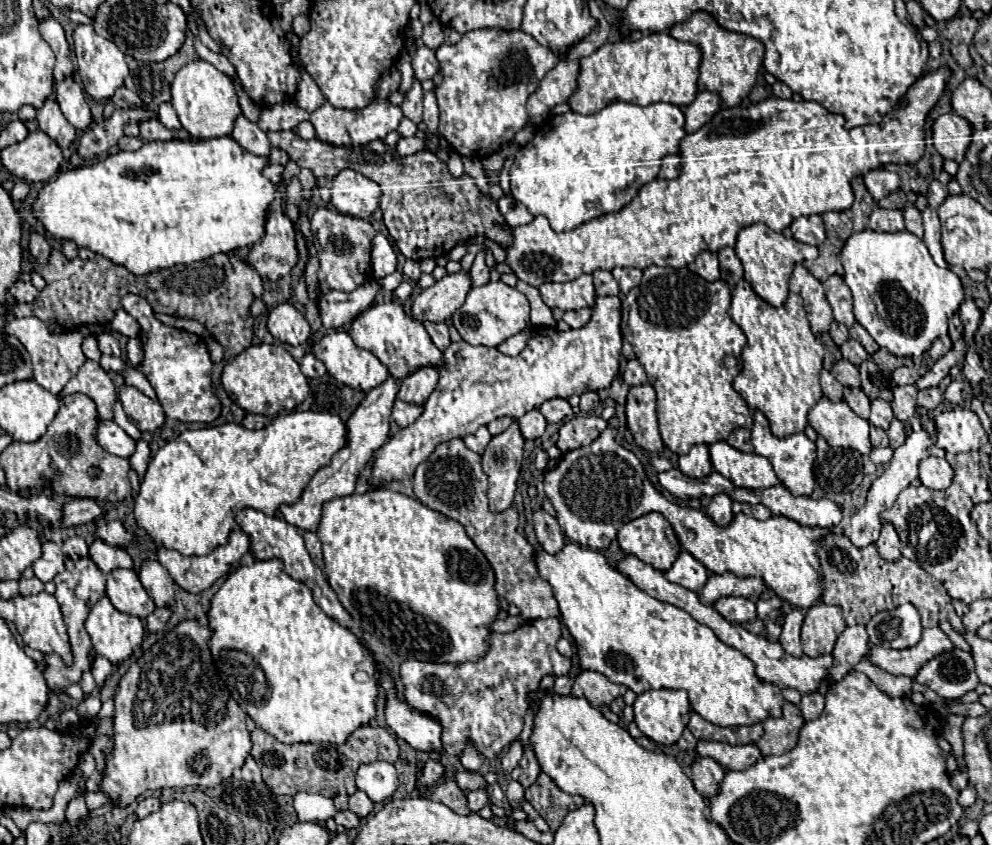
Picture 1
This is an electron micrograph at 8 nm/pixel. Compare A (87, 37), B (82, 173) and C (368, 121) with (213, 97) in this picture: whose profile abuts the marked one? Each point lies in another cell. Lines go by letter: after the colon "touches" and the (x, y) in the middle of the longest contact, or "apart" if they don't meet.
A: apart
B: touches (211, 138)
C: apart

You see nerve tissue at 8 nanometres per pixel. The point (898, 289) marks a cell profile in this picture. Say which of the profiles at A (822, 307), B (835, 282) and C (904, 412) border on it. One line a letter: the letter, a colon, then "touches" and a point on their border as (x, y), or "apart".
A: apart
B: touches (852, 298)
C: apart

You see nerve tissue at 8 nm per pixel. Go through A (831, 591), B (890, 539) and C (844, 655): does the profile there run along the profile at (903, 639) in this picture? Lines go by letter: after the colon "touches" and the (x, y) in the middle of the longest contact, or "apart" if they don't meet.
A: touches (895, 609)
B: apart
C: touches (867, 635)

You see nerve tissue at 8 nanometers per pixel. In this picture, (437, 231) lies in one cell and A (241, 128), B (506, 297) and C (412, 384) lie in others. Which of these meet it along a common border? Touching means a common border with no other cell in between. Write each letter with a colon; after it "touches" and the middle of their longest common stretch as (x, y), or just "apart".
A: touches (268, 139)
B: apart
C: apart

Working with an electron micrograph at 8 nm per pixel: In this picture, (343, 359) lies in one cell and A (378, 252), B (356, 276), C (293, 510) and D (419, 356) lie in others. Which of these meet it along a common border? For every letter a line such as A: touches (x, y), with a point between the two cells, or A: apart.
A: apart
B: apart
C: touches (378, 385)
D: touches (369, 351)

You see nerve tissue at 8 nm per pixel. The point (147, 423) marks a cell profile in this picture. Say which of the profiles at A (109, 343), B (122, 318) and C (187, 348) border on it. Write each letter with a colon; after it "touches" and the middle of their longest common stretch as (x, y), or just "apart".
A: apart
B: apart
C: touches (163, 409)

